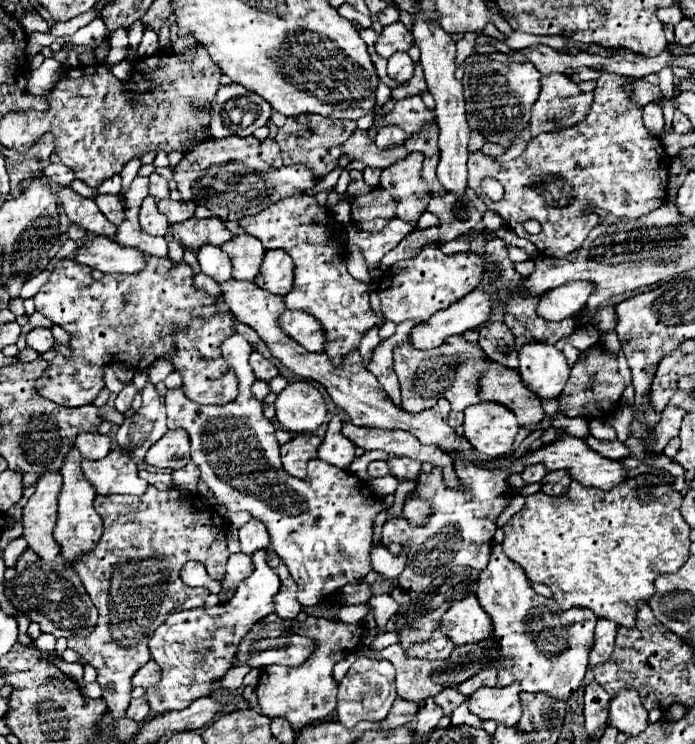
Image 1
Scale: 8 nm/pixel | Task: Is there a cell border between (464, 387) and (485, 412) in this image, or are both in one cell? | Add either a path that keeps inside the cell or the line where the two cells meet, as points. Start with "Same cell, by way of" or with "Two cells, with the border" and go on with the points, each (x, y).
Two cells, with the border (463, 425), (464, 411), (470, 405), (475, 405), (481, 402)

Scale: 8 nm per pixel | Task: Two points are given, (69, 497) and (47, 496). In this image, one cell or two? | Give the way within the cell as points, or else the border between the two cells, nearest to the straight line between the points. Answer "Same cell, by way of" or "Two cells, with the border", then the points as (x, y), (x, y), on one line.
Two cells, with the border (60, 472), (63, 477), (63, 485), (58, 497), (58, 520), (55, 522), (53, 532), (54, 539), (57, 540), (60, 546), (60, 557)

